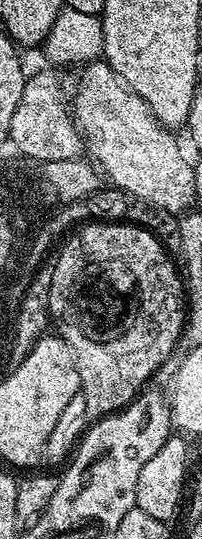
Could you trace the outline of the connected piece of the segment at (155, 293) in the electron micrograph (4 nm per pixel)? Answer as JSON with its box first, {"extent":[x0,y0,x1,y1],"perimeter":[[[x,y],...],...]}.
{"extent":[50,222,186,421],"perimeter":[[[90,222],[79,227],[52,264],[50,320],[72,350],[82,383],[80,400],[86,403],[91,421],[121,412],[132,403],[147,387],[146,379],[173,354],[174,348],[176,352],[186,322],[184,280],[163,241],[146,228],[122,223],[126,222]]]}

